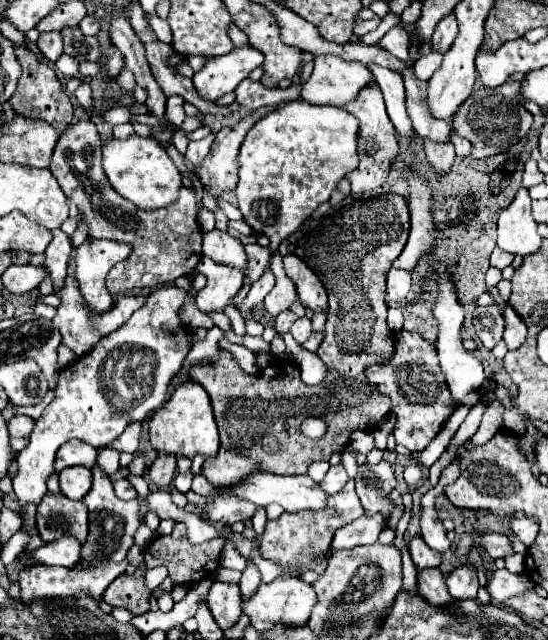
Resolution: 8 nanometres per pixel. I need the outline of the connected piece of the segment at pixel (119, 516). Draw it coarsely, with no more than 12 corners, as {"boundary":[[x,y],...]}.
{"boundary":[[92,468],[80,562],[24,566],[22,602],[98,598],[124,574],[140,502]]}

